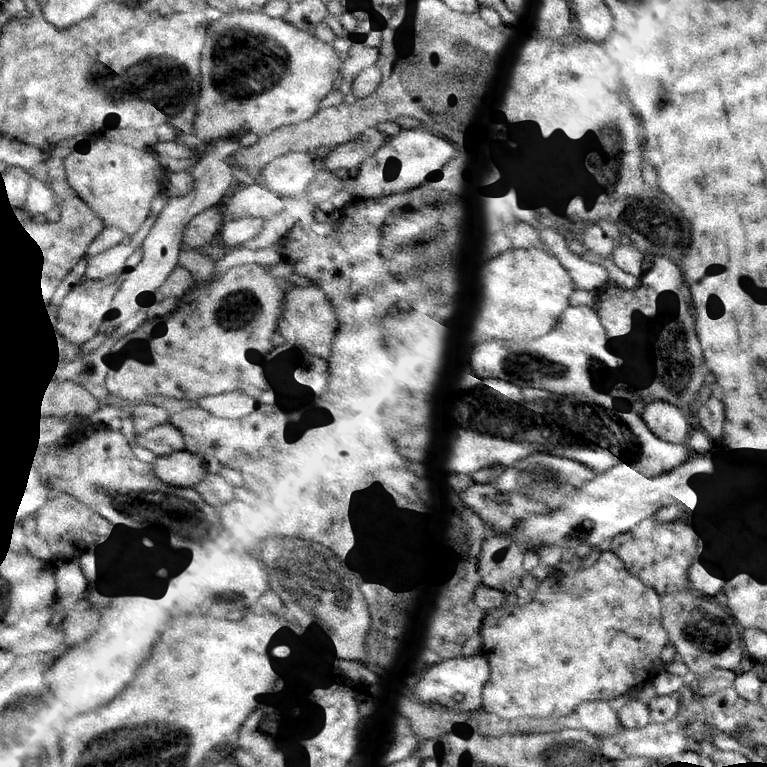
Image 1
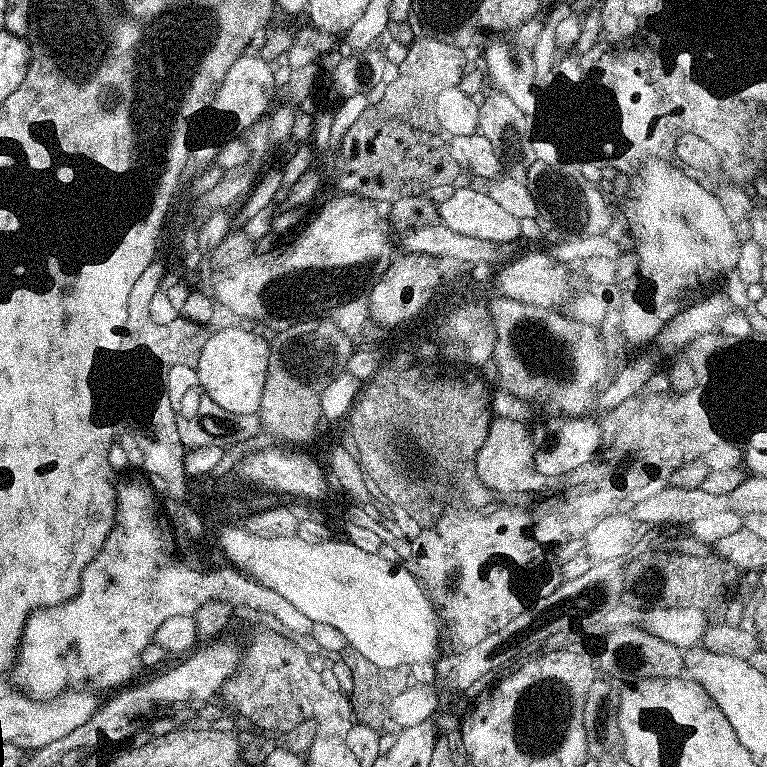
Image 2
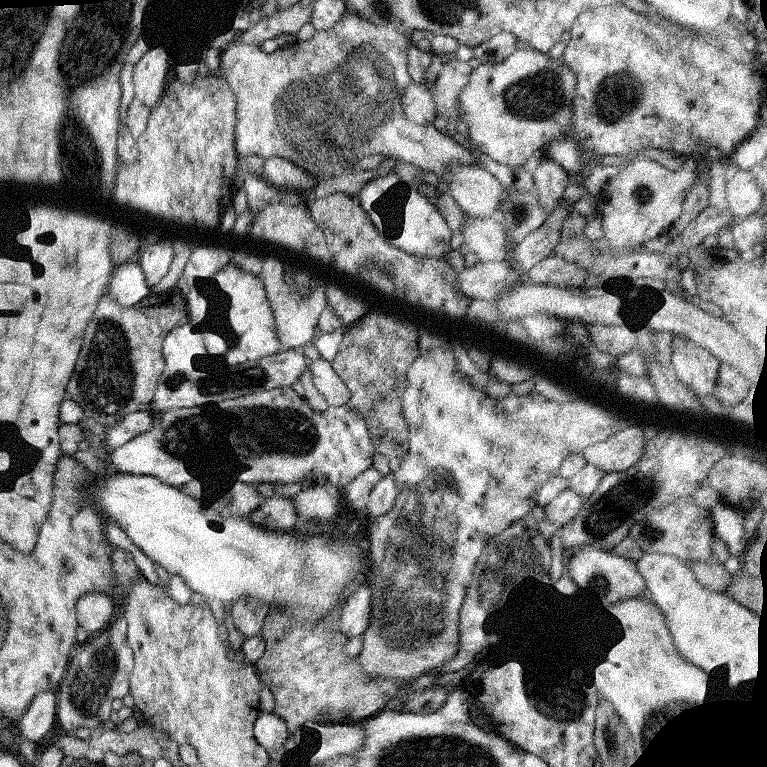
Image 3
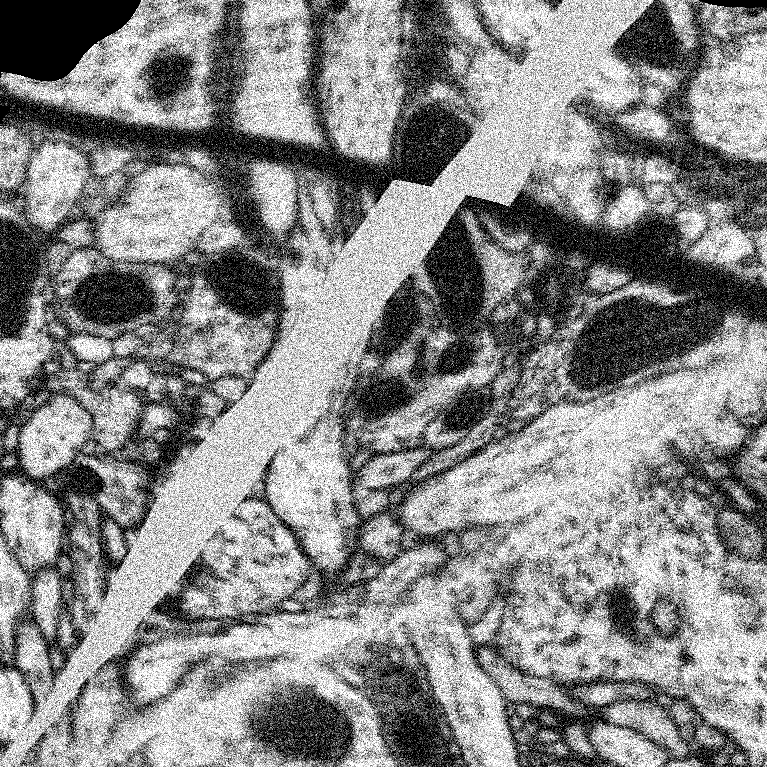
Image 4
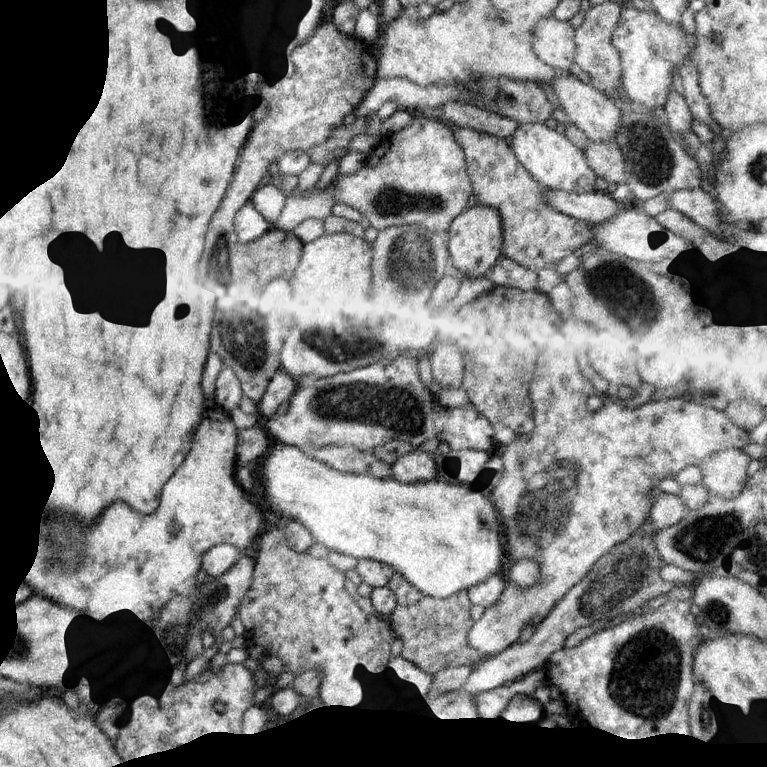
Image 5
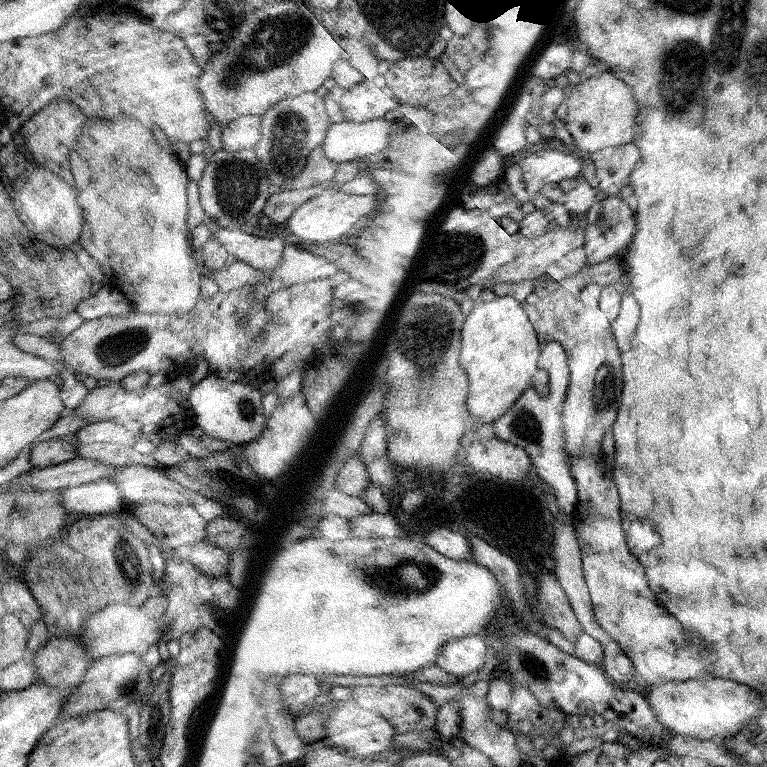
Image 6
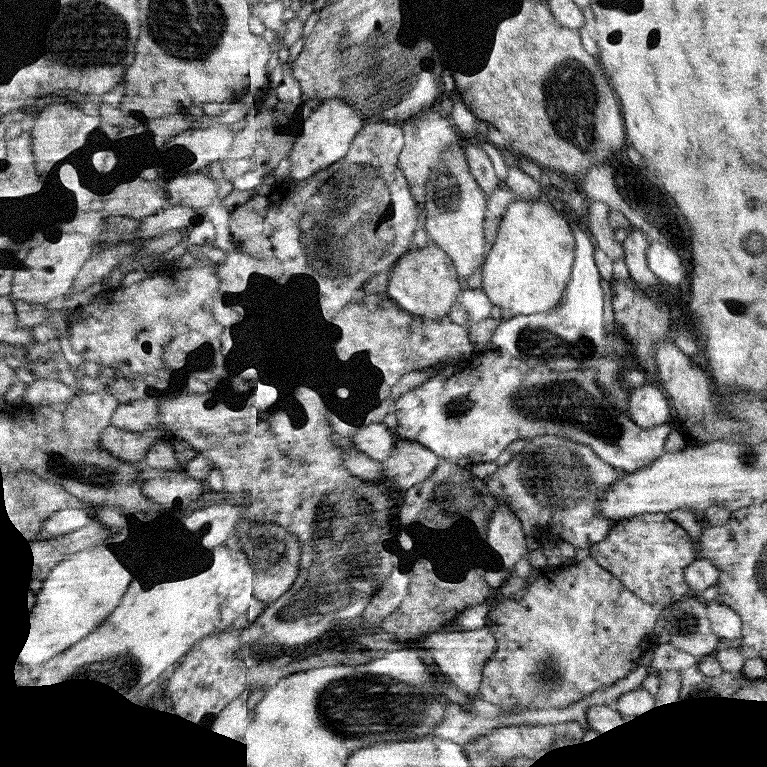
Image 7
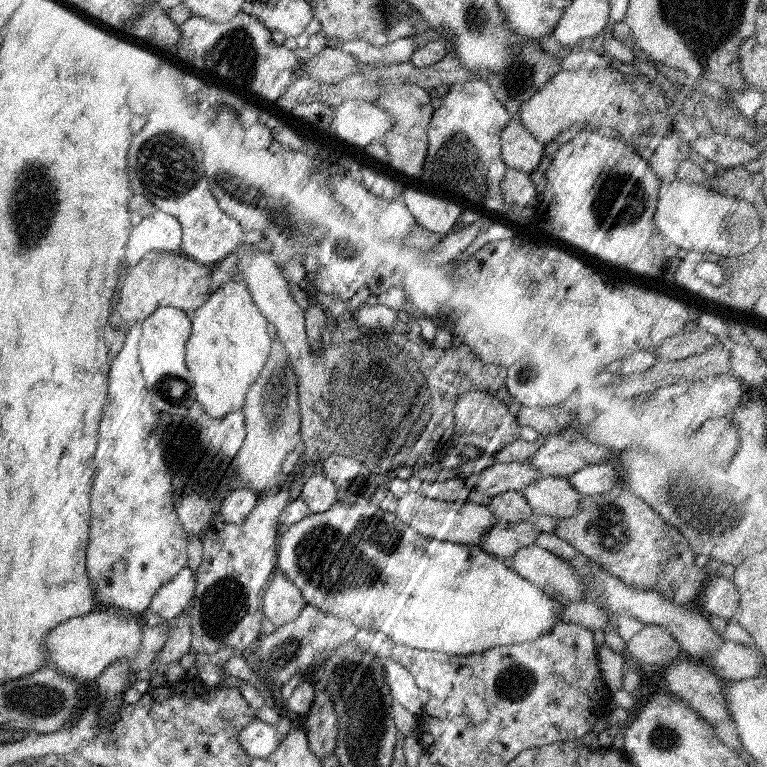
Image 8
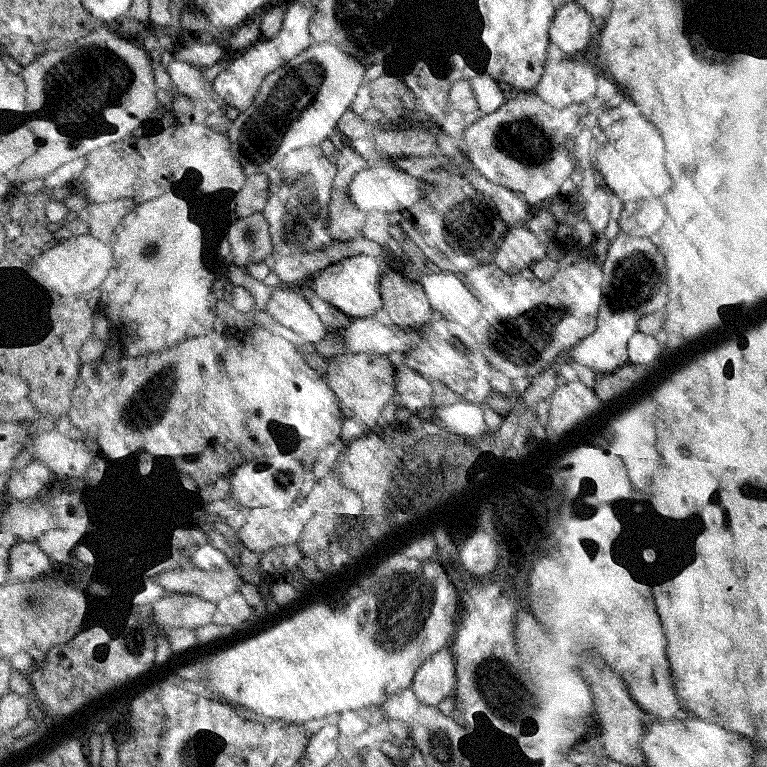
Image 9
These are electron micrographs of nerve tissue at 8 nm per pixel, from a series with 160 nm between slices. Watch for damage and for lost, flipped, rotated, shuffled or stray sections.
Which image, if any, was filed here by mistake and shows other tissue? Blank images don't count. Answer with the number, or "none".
4

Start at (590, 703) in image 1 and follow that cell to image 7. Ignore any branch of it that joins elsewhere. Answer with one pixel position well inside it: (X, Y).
(605, 721)

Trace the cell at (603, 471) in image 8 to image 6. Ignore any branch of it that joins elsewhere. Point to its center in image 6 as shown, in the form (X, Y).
(100, 497)

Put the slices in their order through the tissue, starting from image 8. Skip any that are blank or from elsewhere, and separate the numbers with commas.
8, 9, 6, 2, 5, 3, 1, 7

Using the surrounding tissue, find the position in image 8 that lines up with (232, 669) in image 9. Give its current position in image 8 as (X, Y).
(494, 604)

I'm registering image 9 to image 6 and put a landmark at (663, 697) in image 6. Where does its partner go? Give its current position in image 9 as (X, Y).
(685, 755)

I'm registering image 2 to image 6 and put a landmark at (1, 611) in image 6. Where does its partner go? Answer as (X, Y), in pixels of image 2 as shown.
(757, 609)

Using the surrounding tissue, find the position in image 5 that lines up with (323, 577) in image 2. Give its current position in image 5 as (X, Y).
(386, 507)

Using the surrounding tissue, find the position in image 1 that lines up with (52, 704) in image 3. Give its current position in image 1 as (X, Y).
(754, 653)

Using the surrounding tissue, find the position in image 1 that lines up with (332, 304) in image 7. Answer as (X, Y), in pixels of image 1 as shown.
(379, 308)

